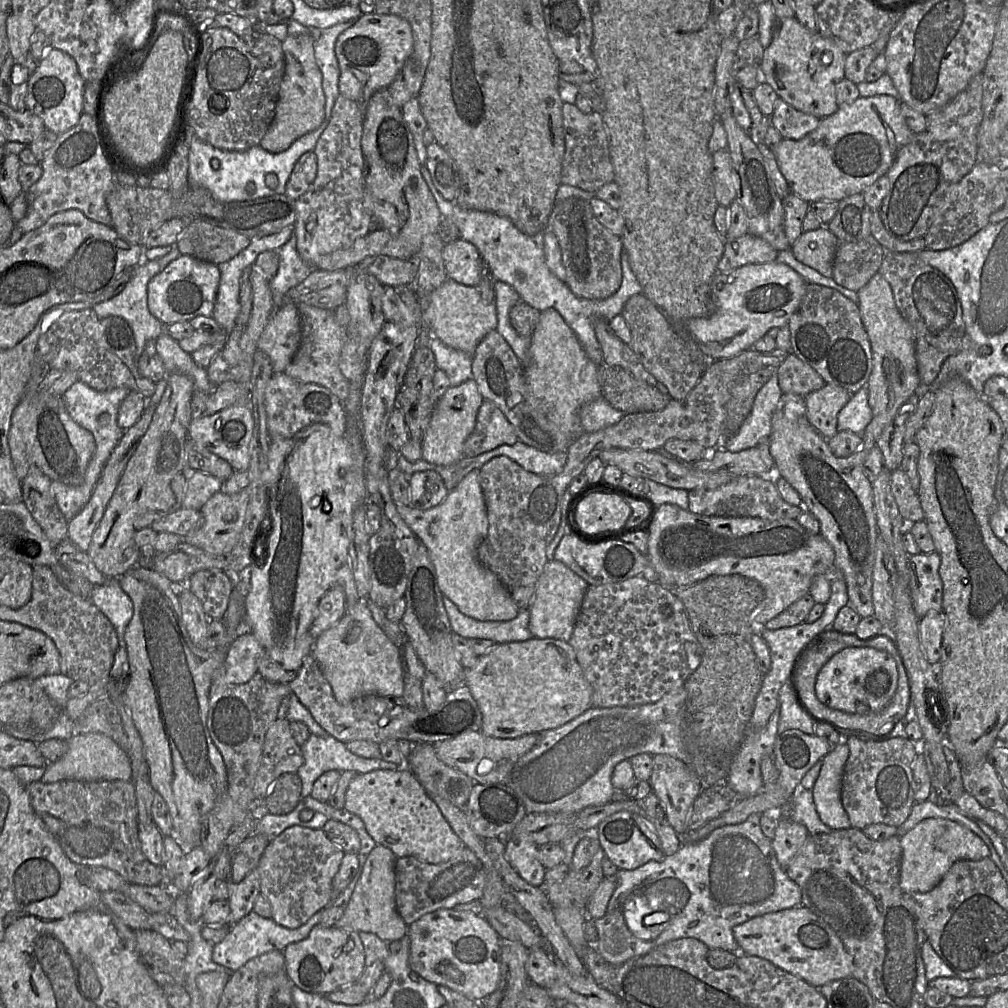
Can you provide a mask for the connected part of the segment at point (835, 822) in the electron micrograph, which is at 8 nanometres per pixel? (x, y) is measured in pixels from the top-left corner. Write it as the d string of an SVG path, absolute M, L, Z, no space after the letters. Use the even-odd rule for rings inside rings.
M844 740L823 757L822 766L812 788L813 802L821 821L833 830L850 828L841 800L842 779L849 756Z

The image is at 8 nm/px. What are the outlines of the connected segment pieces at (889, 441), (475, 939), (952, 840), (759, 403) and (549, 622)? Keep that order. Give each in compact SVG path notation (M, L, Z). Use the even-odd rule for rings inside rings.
M913 394L898 410L894 419L884 429L877 441L884 467L890 472L900 468L903 458L902 447L904 432L908 418L915 412L920 397Z
M438 909L408 925L409 966L419 976L482 1001L503 984L501 938L483 917L471 911Z
M926 818L900 836L902 892L925 893L932 890L958 860L990 858L987 845L967 827L945 818Z
M775 368L771 378L758 391L748 417L735 434L721 442L720 448L730 452L740 452L769 439L772 416L780 407L782 395Z
M547 561L540 575L534 598L528 607L530 619L528 628L535 638L553 638L568 642L580 611L584 594L589 584L564 563Z

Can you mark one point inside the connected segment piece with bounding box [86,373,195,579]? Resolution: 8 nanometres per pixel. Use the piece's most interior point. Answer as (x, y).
(145, 486)

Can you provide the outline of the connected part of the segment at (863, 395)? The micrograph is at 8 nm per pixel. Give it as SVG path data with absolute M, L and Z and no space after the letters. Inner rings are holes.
M867 383L851 395L847 404L838 415L837 431L848 431L862 435L872 419L869 406L869 388Z

